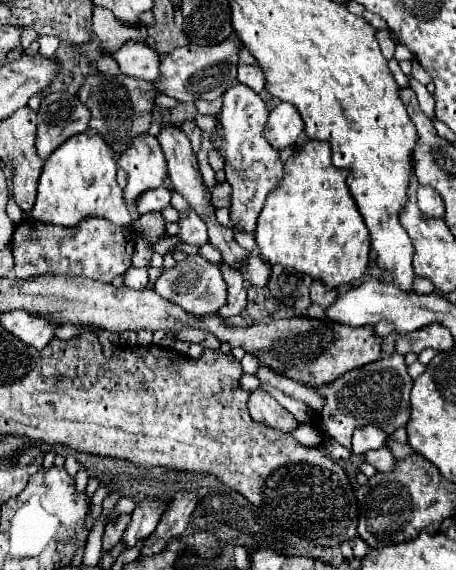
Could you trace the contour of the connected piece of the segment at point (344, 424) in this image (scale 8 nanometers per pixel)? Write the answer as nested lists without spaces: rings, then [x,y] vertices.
[[[393,353],[389,359],[379,359],[379,361],[367,363],[359,369],[347,371],[331,383],[323,383],[323,385],[303,383],[303,385],[311,387],[317,395],[321,395],[325,399],[325,405],[319,411],[315,411],[315,419],[319,421],[319,431],[325,437],[331,437],[331,439],[339,441],[347,449],[351,449],[351,433],[357,425],[369,425],[371,423],[371,425],[381,427],[387,435],[391,435],[397,427],[405,425],[407,419],[409,419],[409,393],[411,393],[411,387],[413,387],[413,379],[409,377],[403,355],[399,355],[399,353]]]

